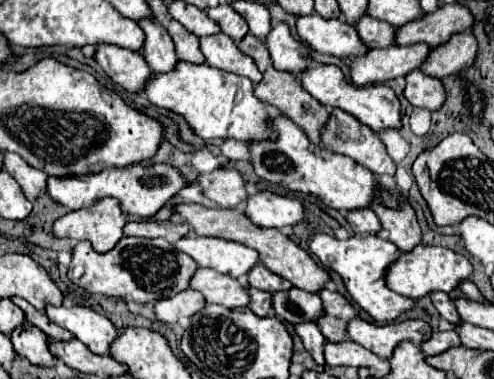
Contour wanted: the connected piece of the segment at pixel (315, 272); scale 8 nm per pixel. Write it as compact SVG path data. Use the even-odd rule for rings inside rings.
M179 204L175 208L175 214L179 214L181 218L185 218L195 234L199 236L215 236L215 238L223 238L223 240L233 240L239 244L245 244L253 250L257 250L261 254L261 262L275 272L281 278L287 278L293 286L307 290L307 292L319 292L325 288L325 284L331 280L329 272L325 268L321 268L307 250L299 248L291 238L287 238L285 234L281 234L281 230L275 228L259 228L255 226L243 212L243 208L207 208L201 204Z

